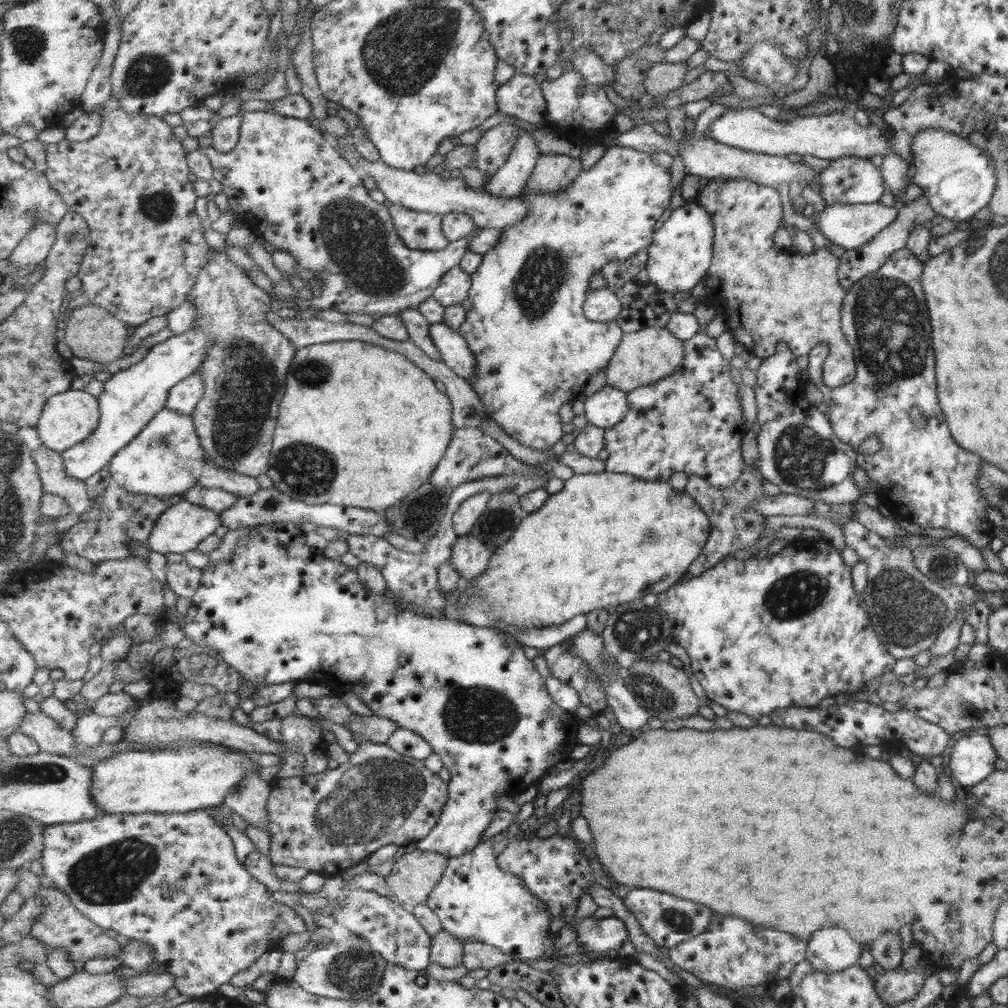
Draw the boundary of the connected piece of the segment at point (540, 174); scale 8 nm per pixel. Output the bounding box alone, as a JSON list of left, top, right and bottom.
[525,154,583,193]

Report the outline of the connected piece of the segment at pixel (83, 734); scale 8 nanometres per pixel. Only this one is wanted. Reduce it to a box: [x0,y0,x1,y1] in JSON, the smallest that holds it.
[72,712,119,748]

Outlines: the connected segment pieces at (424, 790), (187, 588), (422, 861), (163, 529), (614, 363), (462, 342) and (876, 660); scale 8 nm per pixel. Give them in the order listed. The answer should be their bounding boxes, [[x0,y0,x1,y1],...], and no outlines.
[[266,741,450,876],[165,561,204,599],[386,848,450,907],[147,501,225,555],[606,326,684,393],[430,323,477,380],[657,538,894,719]]

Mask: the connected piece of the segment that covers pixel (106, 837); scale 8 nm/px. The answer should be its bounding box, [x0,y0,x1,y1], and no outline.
[42,810,307,998]

